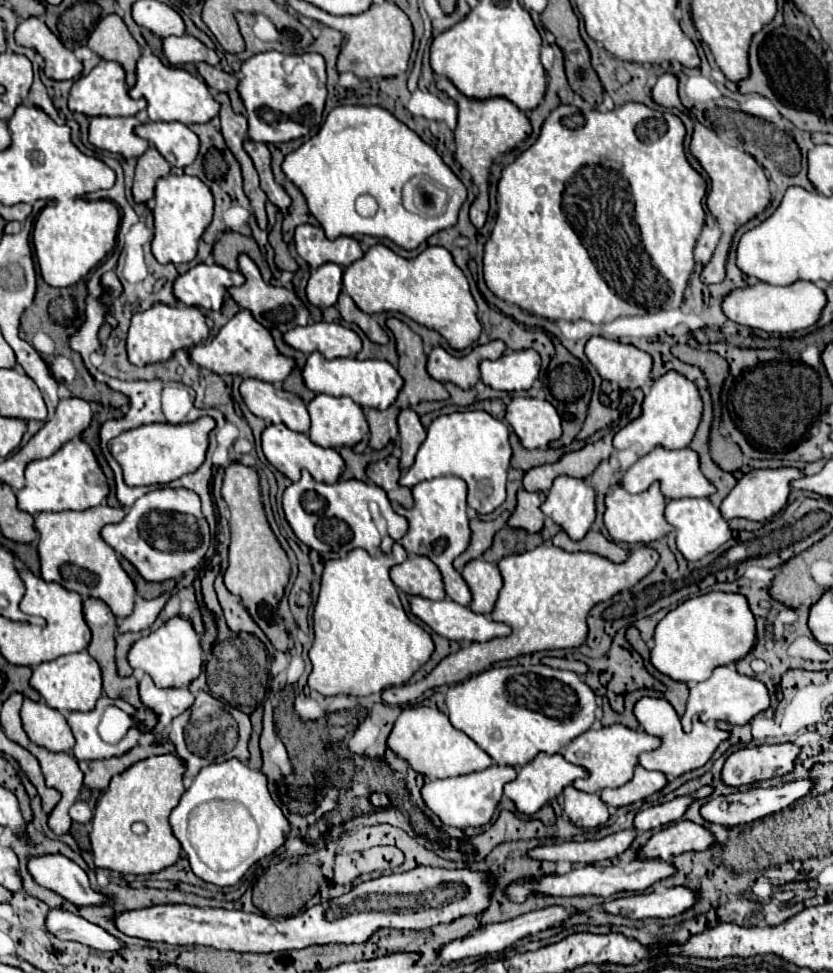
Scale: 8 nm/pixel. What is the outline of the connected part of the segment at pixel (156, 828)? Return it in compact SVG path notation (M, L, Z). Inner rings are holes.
M166 754L140 760L110 780L110 786L102 792L96 804L90 830L94 864L98 868L116 870L122 874L156 874L176 864L182 846L172 834L168 816L184 794L182 774L184 762L178 756ZM136 820L148 826L146 836L132 834L130 826Z

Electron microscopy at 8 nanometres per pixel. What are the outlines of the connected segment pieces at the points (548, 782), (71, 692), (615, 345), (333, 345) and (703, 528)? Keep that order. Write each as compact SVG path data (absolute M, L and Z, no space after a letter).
M538 754L530 764L522 766L518 770L518 776L514 782L508 782L504 786L504 794L516 804L516 810L520 814L526 814L526 816L532 816L536 814L542 806L546 806L552 798L560 796L564 792L566 786L570 786L576 778L586 778L588 772L582 768L582 766L576 766L576 764L570 764L566 762L560 754L554 754L554 756L548 756L548 754Z
M86 652L66 654L50 662L42 662L32 670L32 686L40 692L44 702L50 708L56 708L60 712L88 712L94 710L96 700L102 694L102 678L98 662Z
M592 336L584 352L598 374L622 390L644 388L650 382L652 356L636 346Z
M328 322L296 326L284 334L284 340L294 350L300 350L304 354L320 352L328 360L354 358L362 348L360 336L354 330L344 328L342 324L328 324Z
M682 498L670 500L666 504L666 520L676 530L676 544L682 556L690 562L704 558L706 554L718 550L726 540L730 540L732 532L728 522L722 518L720 510L708 498Z

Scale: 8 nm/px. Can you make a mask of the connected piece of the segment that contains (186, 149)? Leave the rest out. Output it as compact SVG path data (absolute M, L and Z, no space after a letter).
M148 122L136 126L136 134L150 140L158 152L176 168L186 168L194 162L200 150L198 136L182 122Z

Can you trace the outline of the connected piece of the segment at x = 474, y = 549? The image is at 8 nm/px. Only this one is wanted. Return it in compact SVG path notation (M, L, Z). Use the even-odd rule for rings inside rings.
M502 512L496 520L470 520L470 530L472 530L472 540L470 540L470 546L454 560L454 568L460 572L464 568L466 562L474 560L474 558L480 558L490 546L492 546L492 540L494 540L494 534L506 526L506 520L508 520L510 512Z

